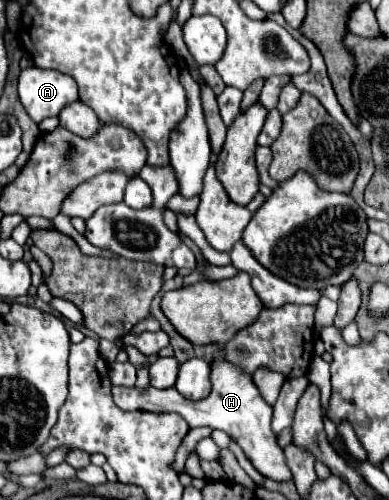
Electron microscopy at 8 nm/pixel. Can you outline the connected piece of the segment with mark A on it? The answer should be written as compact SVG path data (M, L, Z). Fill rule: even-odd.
M27 67L21 71L19 97L27 115L35 123L45 117L55 117L65 105L79 99L73 77L39 67Z

